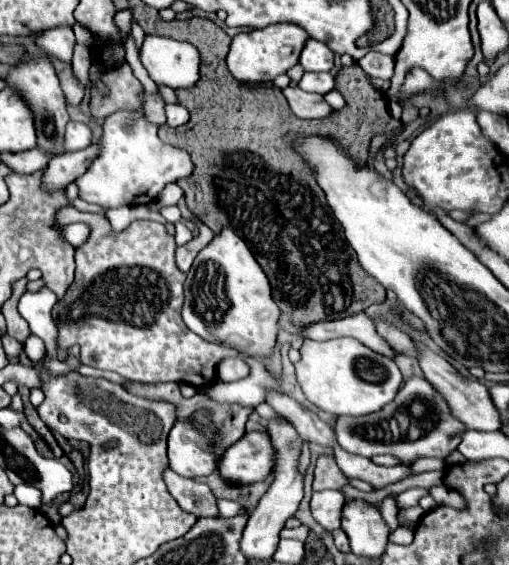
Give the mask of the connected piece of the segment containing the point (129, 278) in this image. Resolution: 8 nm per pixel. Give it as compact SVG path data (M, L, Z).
M73 206L59 212L59 222L87 222L91 226L91 234L87 242L75 250L75 280L63 300L59 300L53 308L53 318L59 326L57 346L69 348L77 344L81 348L83 364L117 372L127 380L179 382L195 388L211 386L217 380L217 364L237 352L233 352L233 348L209 344L185 328L185 322L181 320L185 274L175 264L177 244L173 234L169 234L163 224L149 220L135 220L125 230L113 232L105 214L83 214Z

